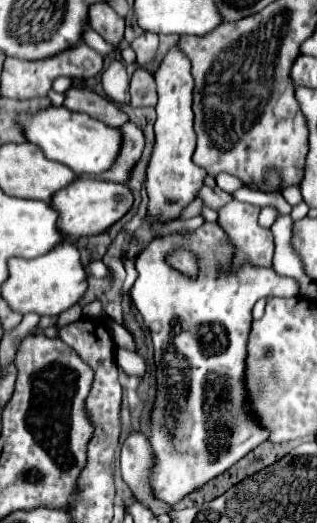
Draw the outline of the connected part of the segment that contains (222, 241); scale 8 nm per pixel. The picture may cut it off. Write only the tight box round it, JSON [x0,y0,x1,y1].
[130,222,298,506]

